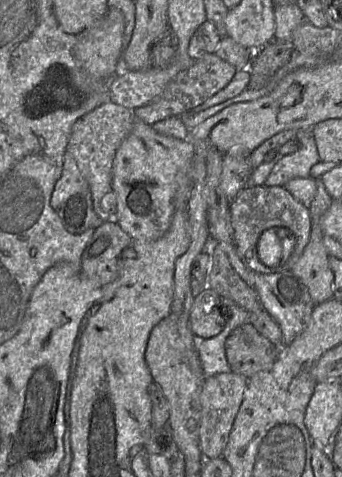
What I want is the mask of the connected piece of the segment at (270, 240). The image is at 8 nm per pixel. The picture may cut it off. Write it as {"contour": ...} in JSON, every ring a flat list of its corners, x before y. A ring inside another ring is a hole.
{"contour":[[272,227,262,232,257,243,260,261,269,267,283,265,295,247,295,236,286,227]]}

